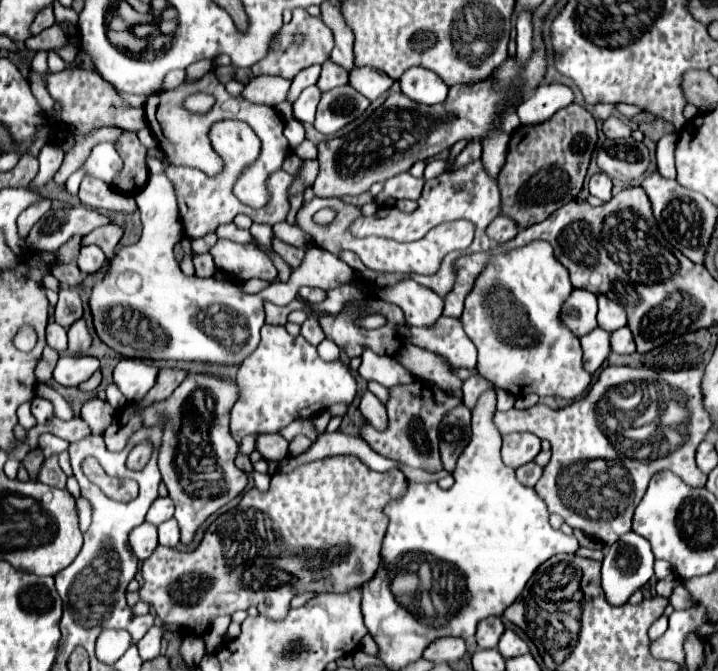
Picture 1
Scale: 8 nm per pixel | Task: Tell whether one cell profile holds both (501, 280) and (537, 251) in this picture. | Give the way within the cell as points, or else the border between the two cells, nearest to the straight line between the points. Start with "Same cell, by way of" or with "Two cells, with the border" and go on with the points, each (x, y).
Same cell, by way of (517, 265)

